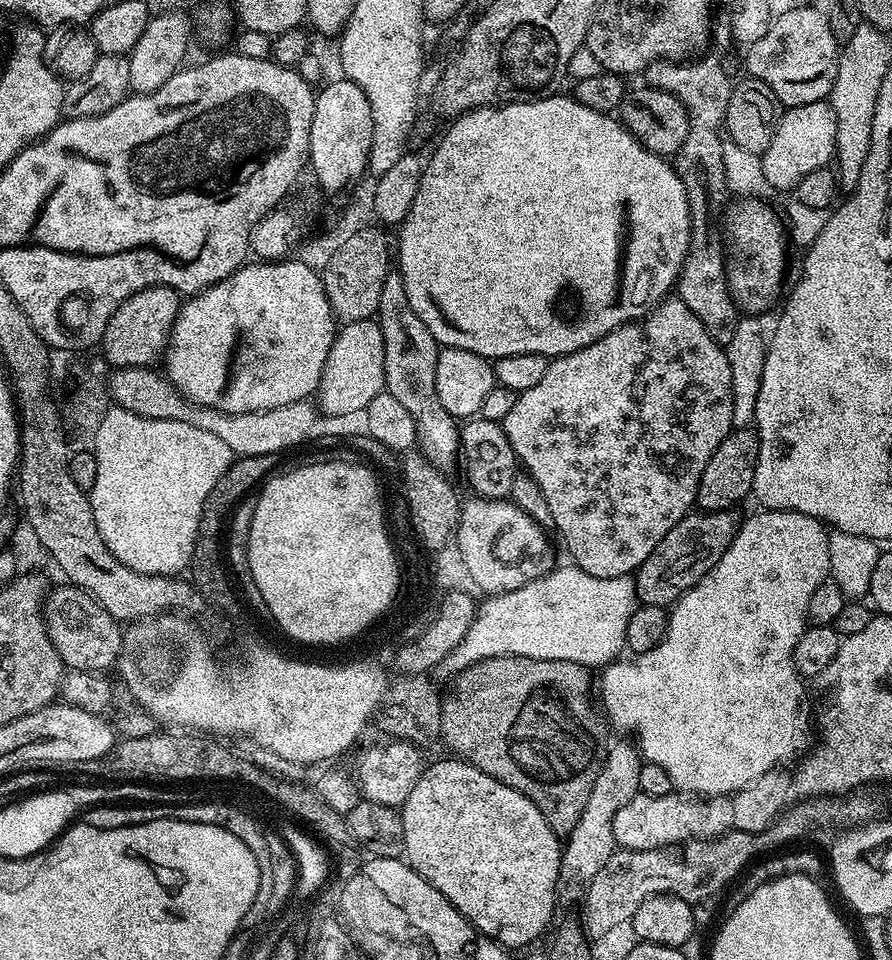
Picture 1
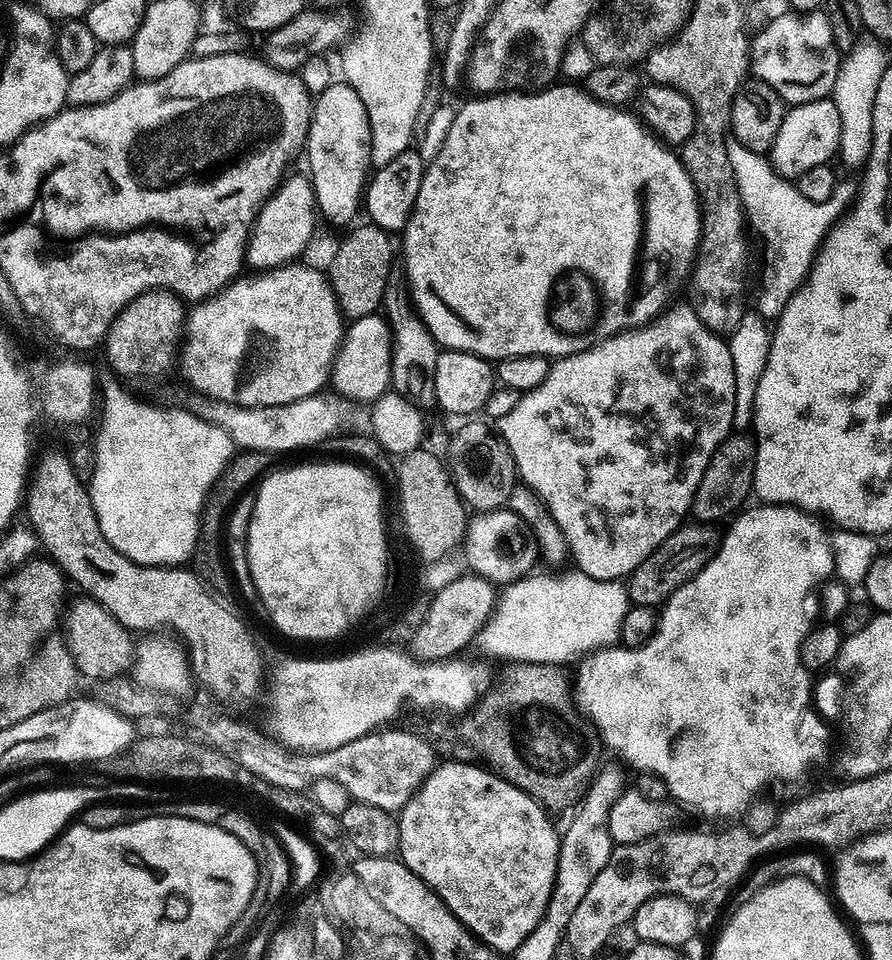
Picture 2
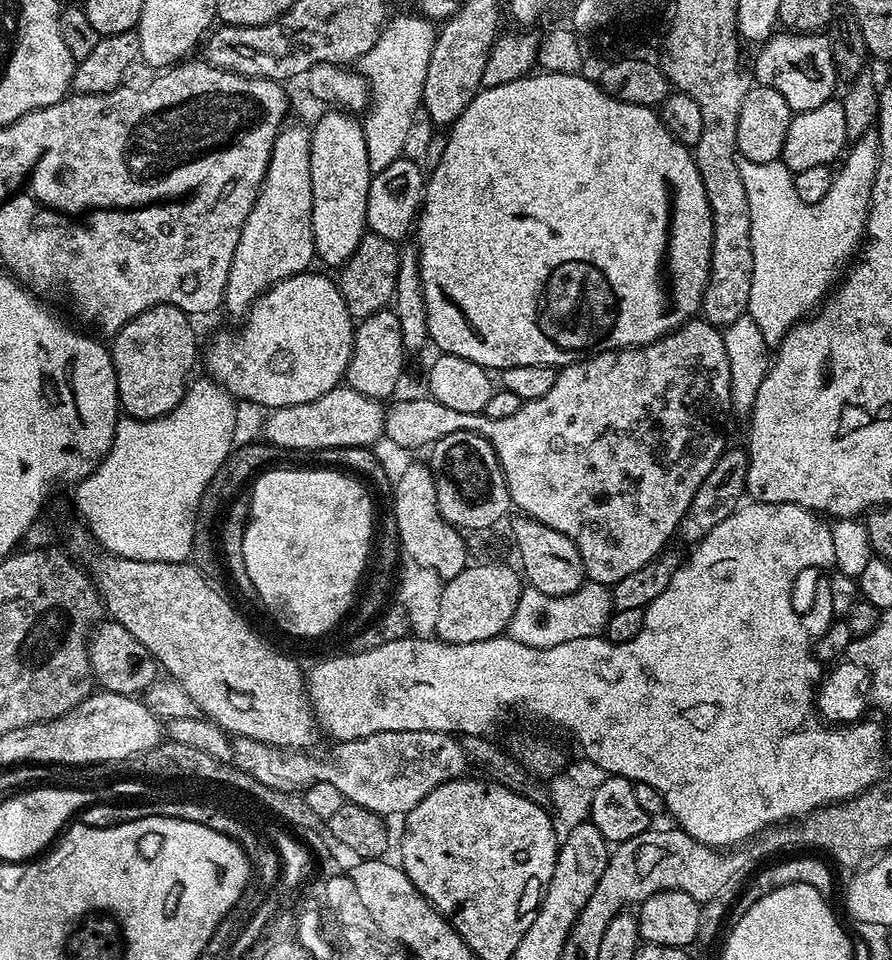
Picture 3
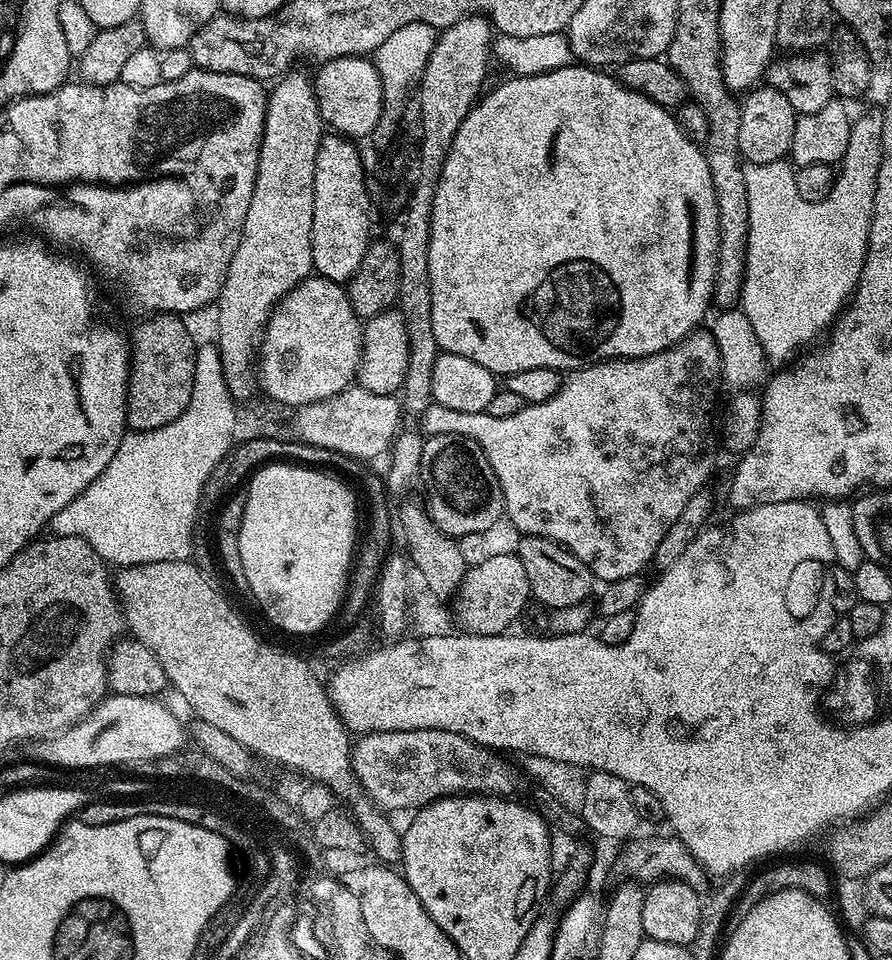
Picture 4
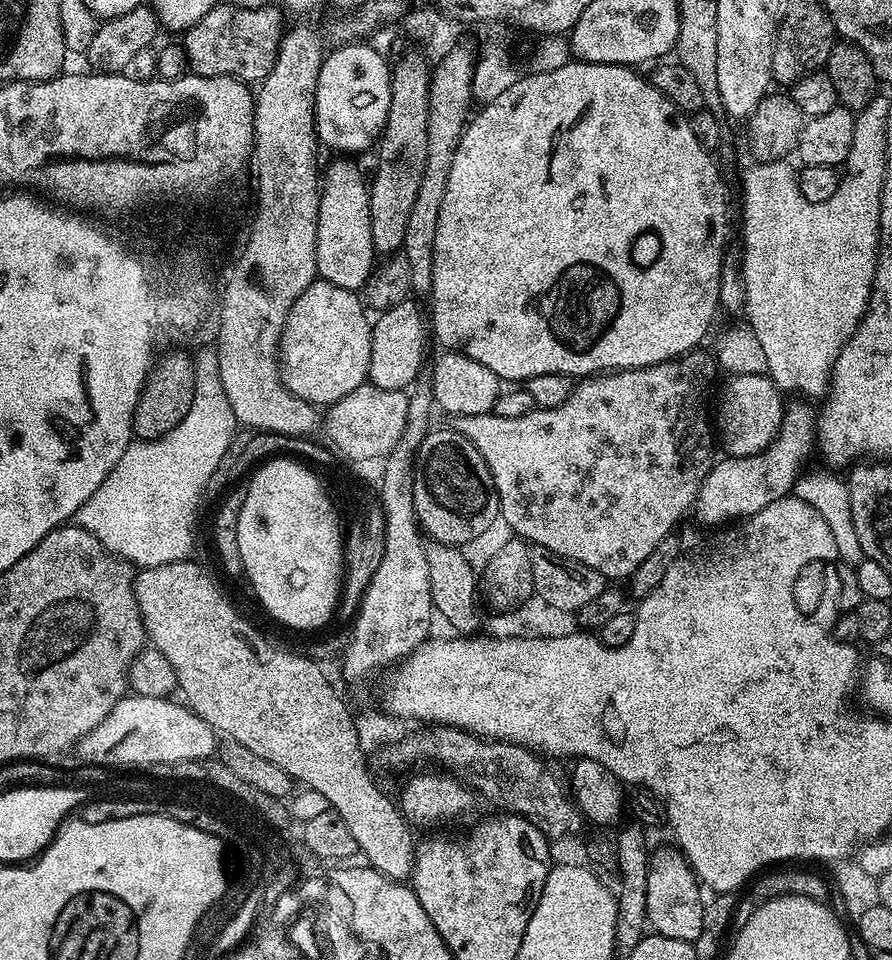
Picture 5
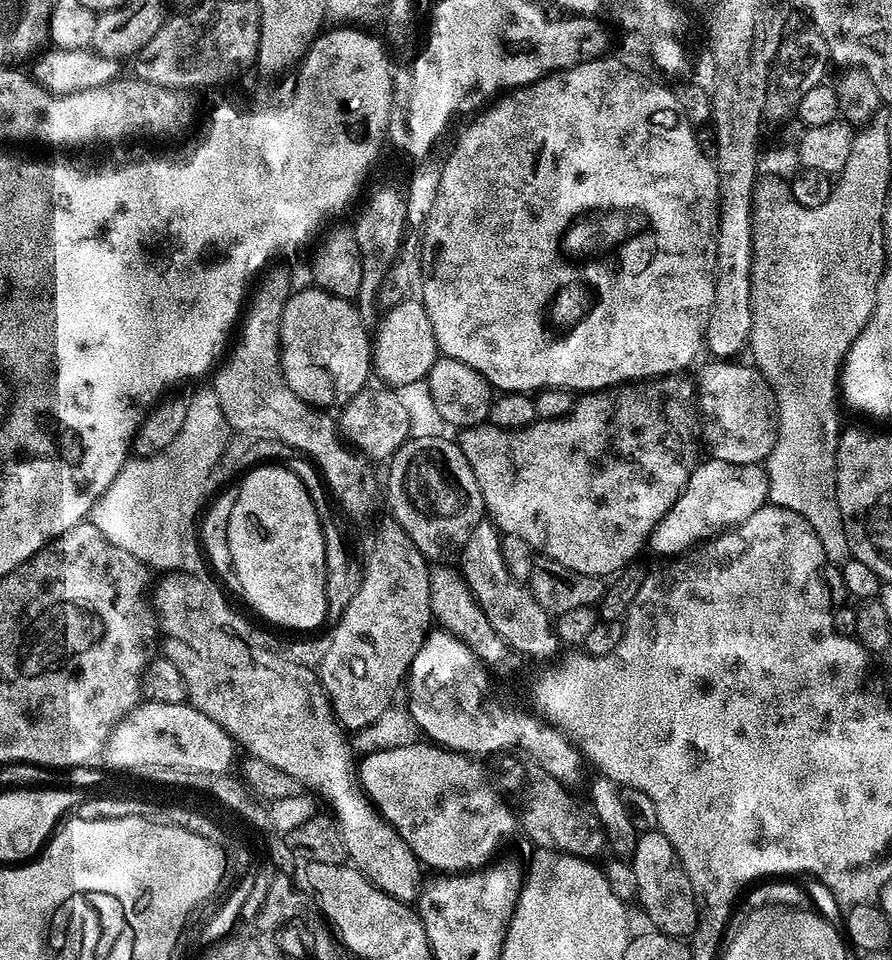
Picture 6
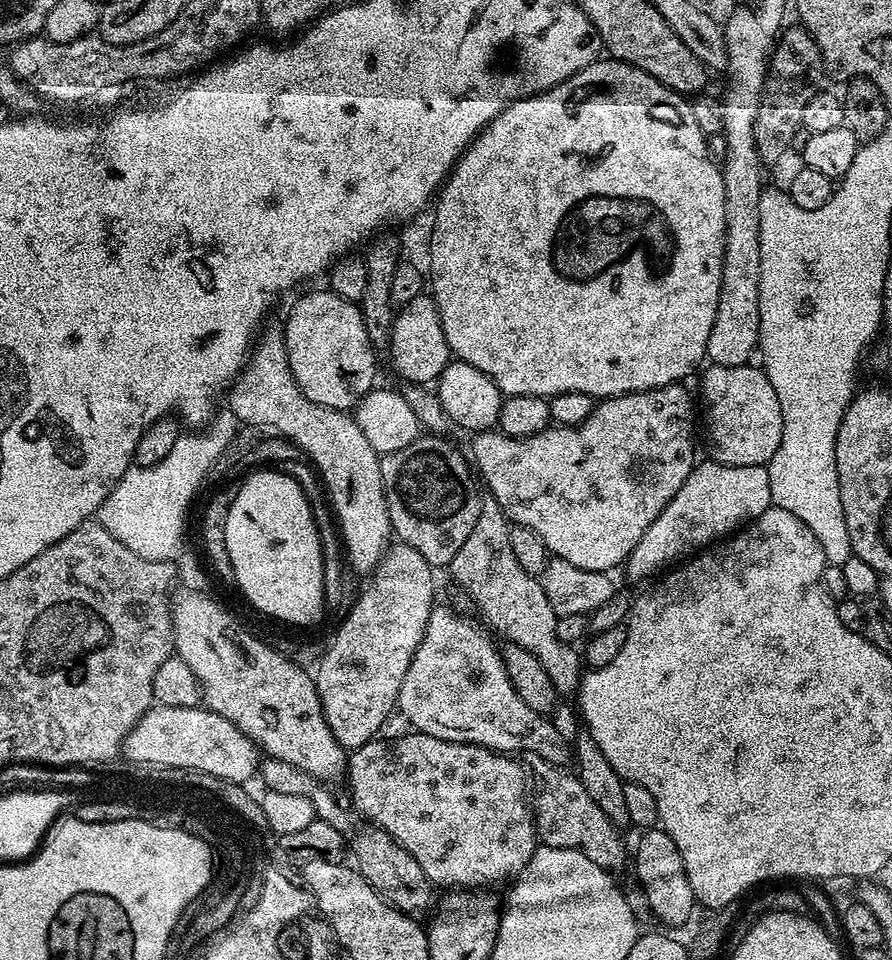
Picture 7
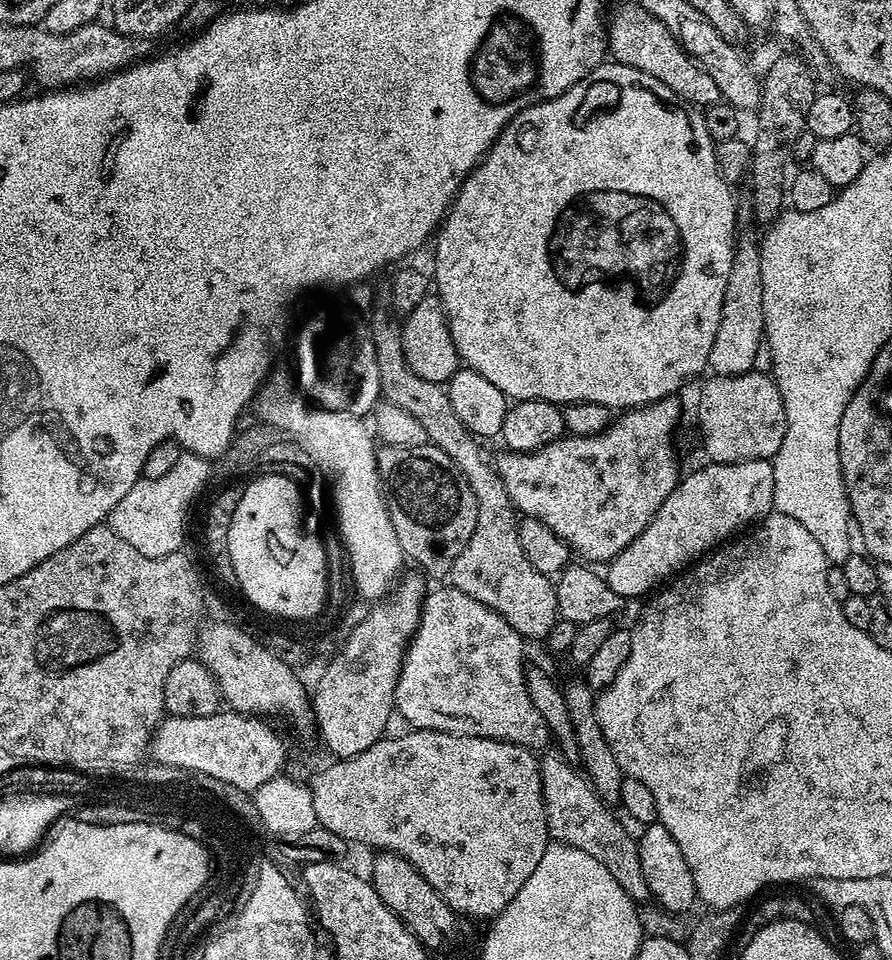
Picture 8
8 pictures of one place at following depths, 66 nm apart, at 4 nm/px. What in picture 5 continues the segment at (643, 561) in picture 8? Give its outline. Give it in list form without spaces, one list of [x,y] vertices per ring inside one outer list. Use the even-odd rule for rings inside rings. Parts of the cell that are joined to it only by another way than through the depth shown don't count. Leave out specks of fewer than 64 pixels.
[[[800,408],[797,412],[789,411],[783,418],[783,424],[776,435],[775,440],[764,452],[756,453],[750,457],[738,457],[725,459],[725,464],[713,463],[712,469],[706,474],[702,486],[696,495],[694,513],[704,524],[720,524],[725,522],[736,522],[741,518],[747,518],[758,514],[770,502],[778,498],[789,495],[793,491],[794,485],[801,475],[800,463],[808,456],[808,414]]]

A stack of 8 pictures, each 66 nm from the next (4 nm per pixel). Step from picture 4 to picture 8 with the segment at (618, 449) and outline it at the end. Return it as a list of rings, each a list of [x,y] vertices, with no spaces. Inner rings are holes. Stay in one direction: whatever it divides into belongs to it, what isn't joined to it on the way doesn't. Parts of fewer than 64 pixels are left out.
[[[669,398],[621,411],[620,420],[613,419],[599,436],[565,434],[537,452],[501,451],[501,456],[494,460],[496,473],[506,486],[513,508],[521,517],[533,516],[550,526],[573,553],[581,552],[588,560],[612,561],[642,534],[642,530],[646,530],[662,502],[670,498],[682,479],[676,448],[672,445],[672,435],[680,420],[678,401]]]

